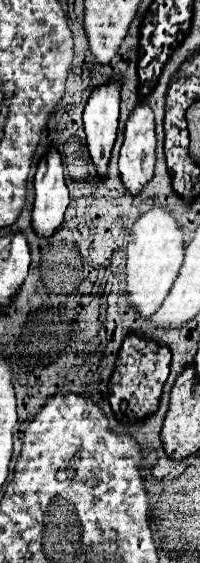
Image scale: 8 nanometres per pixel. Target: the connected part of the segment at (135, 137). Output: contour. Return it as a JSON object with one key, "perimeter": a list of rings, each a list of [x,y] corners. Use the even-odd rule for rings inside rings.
{"perimeter":[[[139,102],[125,126],[125,140],[119,154],[119,172],[125,188],[139,194],[151,180],[155,166],[155,122],[147,102]]]}

